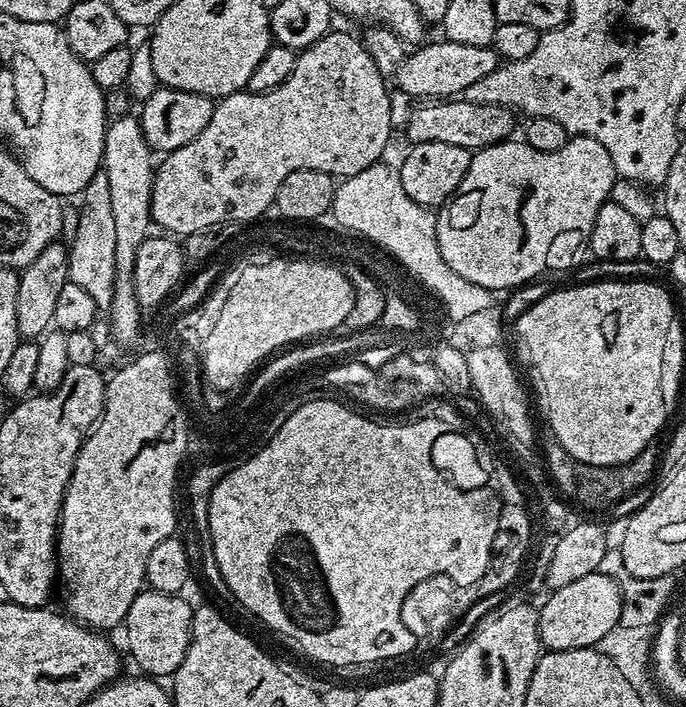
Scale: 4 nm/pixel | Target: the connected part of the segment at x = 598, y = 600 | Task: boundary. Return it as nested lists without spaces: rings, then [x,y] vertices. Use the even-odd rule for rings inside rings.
[[[601,570],[586,574],[586,578],[578,578],[578,582],[570,582],[570,586],[549,591],[548,601],[539,605],[540,643],[545,649],[574,650],[575,648],[595,648],[617,630],[620,623],[620,611],[623,608],[621,585],[615,584]]]

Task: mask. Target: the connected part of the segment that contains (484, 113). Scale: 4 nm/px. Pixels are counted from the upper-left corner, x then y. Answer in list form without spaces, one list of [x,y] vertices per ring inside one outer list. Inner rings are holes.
[[[462,98],[428,102],[412,111],[404,134],[411,145],[422,142],[443,142],[462,146],[468,151],[479,151],[486,146],[500,144],[513,135],[515,113],[506,107],[488,103],[470,103]]]

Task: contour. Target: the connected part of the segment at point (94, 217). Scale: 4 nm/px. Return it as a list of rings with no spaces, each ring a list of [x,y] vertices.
[[[102,170],[96,172],[94,178],[90,178],[80,202],[80,221],[72,232],[72,244],[67,245],[68,278],[71,283],[82,286],[82,290],[86,290],[90,298],[94,298],[97,309],[106,310],[112,301],[116,267],[114,266],[114,213],[110,207],[110,185],[106,182],[106,174]]]

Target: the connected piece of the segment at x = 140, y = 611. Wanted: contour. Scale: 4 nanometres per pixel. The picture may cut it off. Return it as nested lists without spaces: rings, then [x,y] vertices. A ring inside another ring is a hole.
[[[145,590],[130,602],[130,610],[122,625],[122,633],[128,639],[128,652],[141,668],[141,673],[152,678],[171,677],[178,670],[188,649],[192,633],[193,605],[184,601],[183,595],[171,596],[165,592]]]

